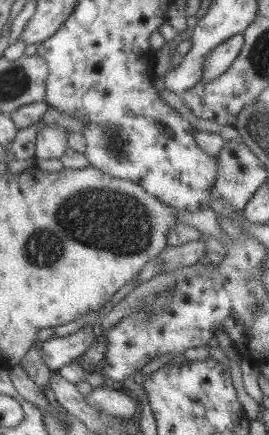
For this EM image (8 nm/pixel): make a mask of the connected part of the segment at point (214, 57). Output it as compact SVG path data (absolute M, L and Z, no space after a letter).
M240 33L216 45L203 60L203 73L200 81L202 83L210 82L224 74L224 71L232 66L234 60L240 54L244 41L244 35Z

